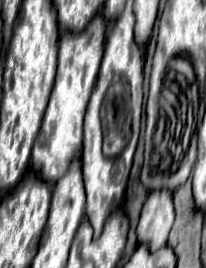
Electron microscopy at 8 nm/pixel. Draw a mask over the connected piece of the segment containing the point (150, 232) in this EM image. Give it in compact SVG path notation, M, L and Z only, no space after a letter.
M169 190L149 192L149 198L141 210L141 220L137 226L139 244L147 244L151 252L167 244L175 220L173 212L173 194Z

